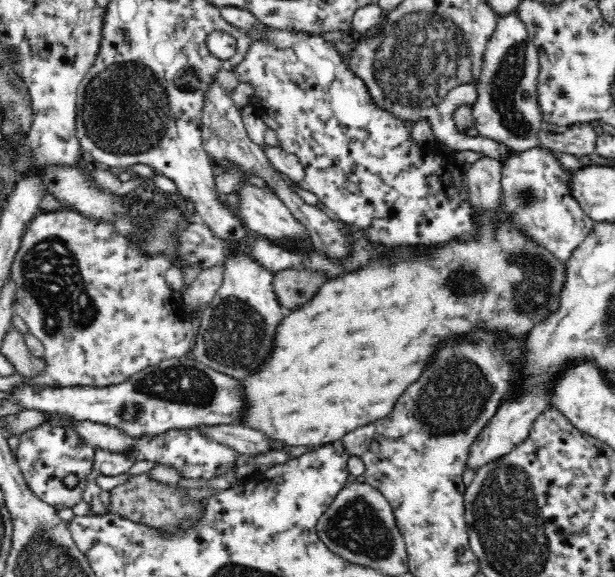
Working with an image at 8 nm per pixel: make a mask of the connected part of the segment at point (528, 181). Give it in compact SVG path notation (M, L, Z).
M534 148L511 154L503 162L500 174L505 189L506 207L512 212L513 218L516 218L516 225L528 230L547 250L568 261L572 252L593 228L594 220L586 216L577 201L573 201L573 197L569 197L569 189L563 183L567 171L549 151Z

